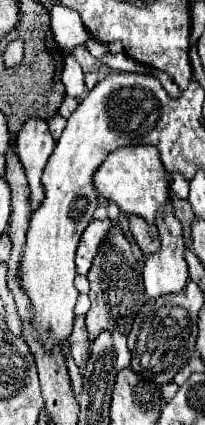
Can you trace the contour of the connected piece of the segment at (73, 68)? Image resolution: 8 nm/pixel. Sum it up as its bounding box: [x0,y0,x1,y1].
[61,55,86,97]

